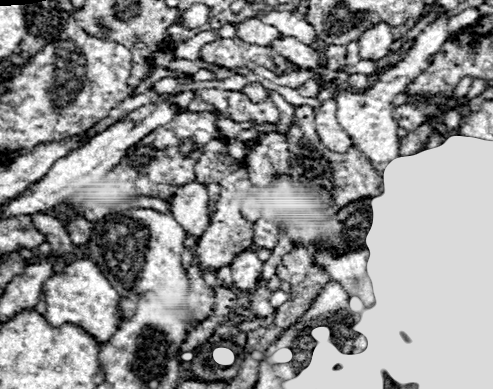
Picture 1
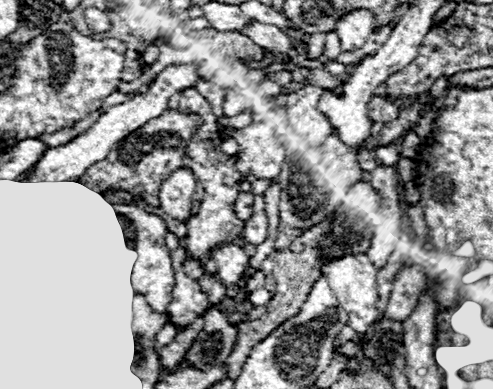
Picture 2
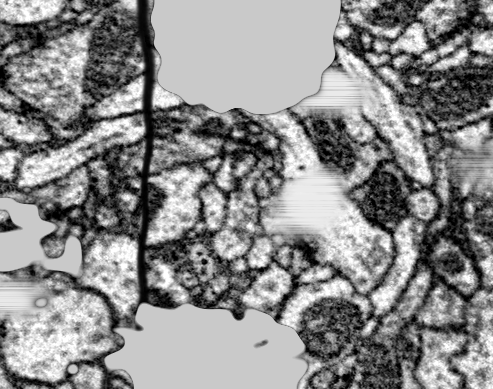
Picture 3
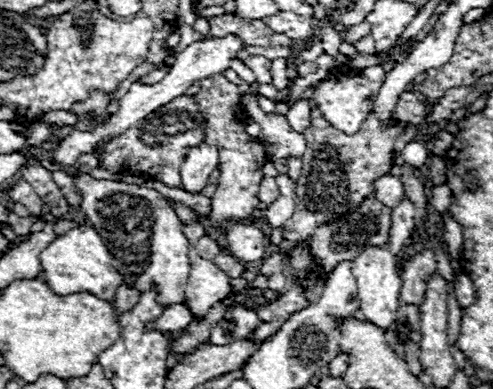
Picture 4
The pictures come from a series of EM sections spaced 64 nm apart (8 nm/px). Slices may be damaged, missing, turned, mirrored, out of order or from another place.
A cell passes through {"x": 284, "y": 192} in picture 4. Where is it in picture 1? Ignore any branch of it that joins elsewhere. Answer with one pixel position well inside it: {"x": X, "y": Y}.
{"x": 266, "y": 230}

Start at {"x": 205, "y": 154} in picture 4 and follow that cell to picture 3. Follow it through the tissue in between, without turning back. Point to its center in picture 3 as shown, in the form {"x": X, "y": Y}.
{"x": 214, "y": 211}

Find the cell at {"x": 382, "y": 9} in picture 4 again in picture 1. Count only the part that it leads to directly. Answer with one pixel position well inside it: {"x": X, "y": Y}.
{"x": 377, "y": 43}

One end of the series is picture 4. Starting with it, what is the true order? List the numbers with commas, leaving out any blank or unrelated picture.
4, 2, 1, 3

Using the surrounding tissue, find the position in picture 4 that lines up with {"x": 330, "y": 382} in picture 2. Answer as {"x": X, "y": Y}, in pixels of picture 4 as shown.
{"x": 344, "y": 369}

